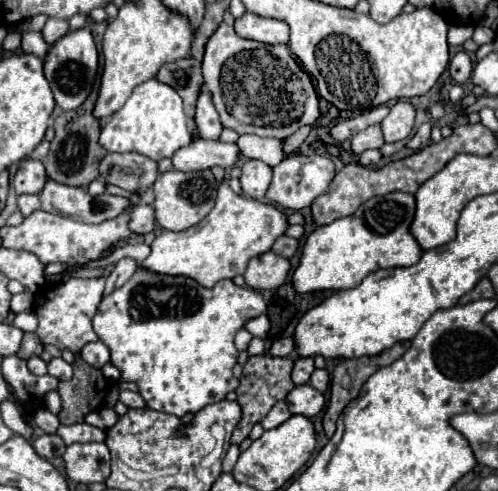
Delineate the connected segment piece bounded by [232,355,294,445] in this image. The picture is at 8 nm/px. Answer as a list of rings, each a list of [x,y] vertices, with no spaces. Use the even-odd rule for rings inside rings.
[[[254,355],[248,357],[246,361],[246,375],[240,379],[240,385],[236,389],[238,393],[238,405],[242,407],[242,419],[236,425],[234,433],[232,433],[232,443],[240,445],[252,431],[254,423],[262,421],[268,411],[282,399],[286,399],[286,395],[294,389],[294,383],[290,379],[294,367],[294,359],[290,357],[270,357],[270,355]]]

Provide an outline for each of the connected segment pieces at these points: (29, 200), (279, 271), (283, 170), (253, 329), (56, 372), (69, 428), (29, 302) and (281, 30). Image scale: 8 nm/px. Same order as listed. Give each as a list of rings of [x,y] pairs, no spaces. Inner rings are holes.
[[[48,181],[46,187],[42,189],[42,193],[20,195],[18,197],[18,207],[20,207],[24,217],[28,217],[36,209],[44,209],[44,211],[52,211],[52,213],[60,213],[60,215],[80,219],[84,223],[102,223],[102,221],[108,221],[108,219],[116,219],[120,213],[124,213],[130,207],[130,199],[116,197],[116,195],[110,195],[110,193],[92,197],[82,187],[70,187],[70,185],[62,185],[62,183],[56,181]]]
[[[268,251],[250,259],[248,269],[244,273],[246,285],[252,289],[278,289],[284,285],[290,273],[290,261]]]
[[[292,153],[292,155],[286,155],[280,165],[274,167],[274,179],[268,187],[266,197],[268,197],[268,201],[272,201],[278,207],[300,211],[300,209],[308,207],[316,197],[320,197],[328,189],[332,177],[334,177],[334,163],[330,161],[328,155]]]
[[[262,313],[262,315],[258,315],[258,317],[248,319],[246,325],[244,325],[244,329],[246,329],[248,333],[260,337],[260,339],[266,339],[266,333],[268,333],[268,329],[270,329],[270,321],[268,321],[268,317]]]
[[[54,357],[48,363],[48,375],[56,377],[60,381],[68,381],[68,379],[72,379],[72,365],[66,363],[62,357]]]
[[[76,423],[76,425],[60,425],[56,431],[66,445],[72,443],[90,443],[90,441],[104,441],[106,439],[106,431],[98,429],[94,425],[88,423]]]
[[[24,291],[24,293],[18,293],[12,297],[12,303],[10,303],[10,309],[14,313],[20,313],[20,311],[26,311],[26,309],[32,309],[34,305],[34,295],[30,291]]]
[[[246,13],[244,17],[236,19],[234,29],[244,39],[254,39],[254,41],[268,43],[268,45],[288,43],[290,39],[288,23],[278,21],[278,19],[266,19],[254,13]]]

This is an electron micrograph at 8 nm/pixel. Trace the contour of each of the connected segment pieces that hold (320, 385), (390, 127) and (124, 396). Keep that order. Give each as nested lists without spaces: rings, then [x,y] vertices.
[[[316,369],[316,371],[312,373],[312,379],[310,379],[310,385],[312,385],[314,389],[318,389],[320,393],[324,393],[324,391],[328,389],[328,385],[330,385],[330,377],[328,377],[326,369]]]
[[[398,101],[388,117],[382,121],[382,131],[384,131],[384,141],[386,143],[396,143],[396,141],[402,141],[406,139],[410,133],[412,133],[412,127],[414,127],[414,107],[406,101]]]
[[[120,391],[120,401],[130,409],[144,409],[146,407],[146,401],[142,399],[142,395],[134,393],[134,391]]]

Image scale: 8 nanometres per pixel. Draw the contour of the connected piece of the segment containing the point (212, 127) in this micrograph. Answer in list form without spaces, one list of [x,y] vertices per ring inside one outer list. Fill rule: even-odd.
[[[206,89],[200,91],[200,97],[196,101],[196,125],[202,139],[218,139],[222,131],[222,123],[212,103],[212,93]]]

